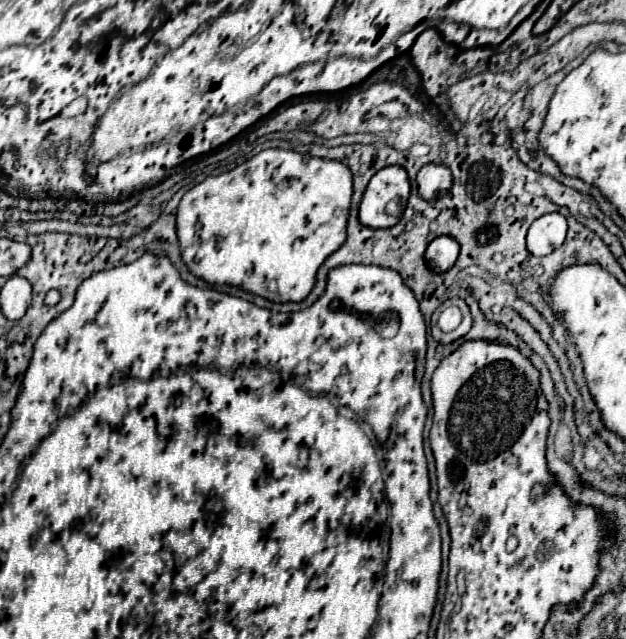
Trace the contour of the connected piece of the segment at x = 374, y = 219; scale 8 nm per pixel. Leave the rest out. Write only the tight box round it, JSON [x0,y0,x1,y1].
[360,166,410,228]

